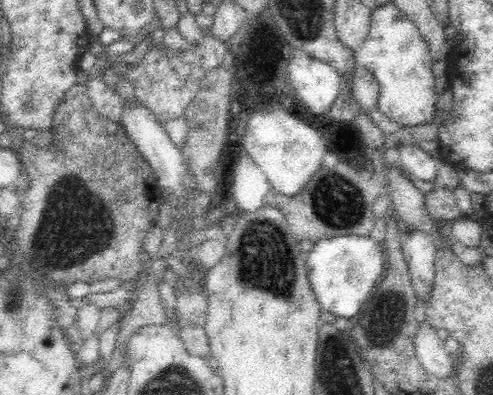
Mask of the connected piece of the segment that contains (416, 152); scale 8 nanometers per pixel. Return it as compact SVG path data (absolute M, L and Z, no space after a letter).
M399 141L396 145L399 152L400 166L414 179L433 182L439 161L426 153L418 145Z

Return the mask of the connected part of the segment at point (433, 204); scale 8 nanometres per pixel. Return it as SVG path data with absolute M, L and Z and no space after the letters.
M434 183L433 189L424 195L425 206L430 216L444 223L461 218L454 189L439 186Z

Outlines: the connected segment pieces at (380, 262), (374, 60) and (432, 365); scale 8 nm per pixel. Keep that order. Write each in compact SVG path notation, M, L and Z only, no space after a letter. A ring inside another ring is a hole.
M344 235L317 240L313 248L306 254L308 281L312 293L316 295L322 312L335 314L337 317L352 318L360 314L368 298L373 295L375 287L385 272L385 254L383 243L377 243L370 235Z
M392 1L379 6L371 14L371 25L368 36L362 44L353 52L356 63L370 71L380 85L378 106L384 116L394 121L397 127L411 127L424 123L441 122L444 114L437 112L436 91L434 88L435 76L433 75L434 57L421 34L410 19Z
M426 321L417 328L414 344L421 367L438 378L455 376L452 371L454 358L446 352L445 342L438 338L437 330Z

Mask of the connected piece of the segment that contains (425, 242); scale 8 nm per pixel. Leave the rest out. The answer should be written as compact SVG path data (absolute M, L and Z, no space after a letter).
M410 231L401 249L409 267L415 296L427 303L430 300L430 292L432 292L436 274L436 243L424 231Z

